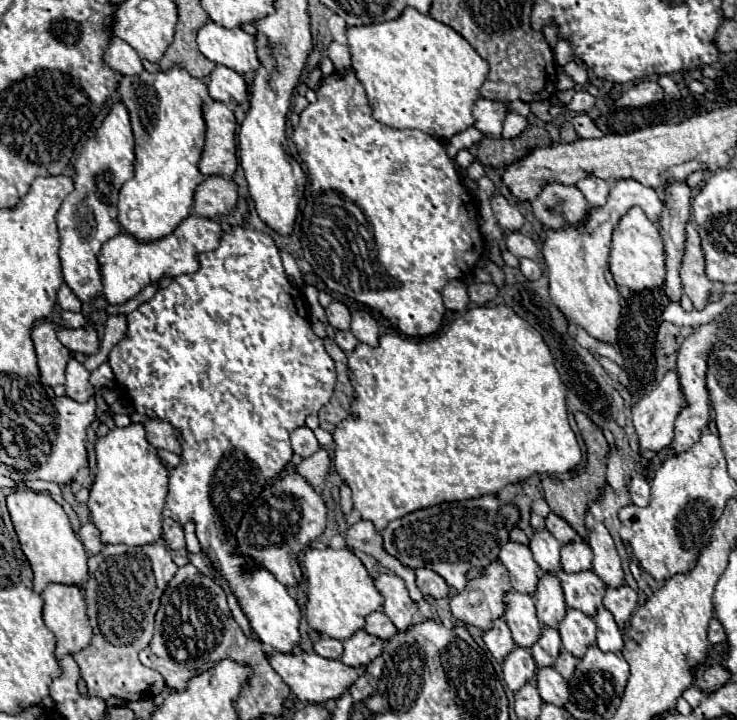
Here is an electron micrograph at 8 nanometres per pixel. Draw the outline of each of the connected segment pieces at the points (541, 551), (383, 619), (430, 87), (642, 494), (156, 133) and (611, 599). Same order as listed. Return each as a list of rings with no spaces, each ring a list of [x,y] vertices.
[[[535,530],[529,542],[529,550],[533,552],[535,562],[545,572],[555,572],[561,568],[559,548],[561,548],[561,542],[557,542],[549,530]]]
[[[373,612],[373,614],[369,614],[369,616],[365,618],[363,630],[369,632],[371,636],[381,638],[381,640],[387,640],[387,638],[391,638],[391,636],[397,632],[397,628],[391,624],[391,620],[389,620],[383,612]]]
[[[405,8],[395,20],[349,28],[347,46],[351,52],[351,68],[367,92],[377,122],[391,128],[417,128],[441,140],[473,126],[471,108],[479,98],[479,88],[487,78],[489,66],[453,28],[417,12],[415,8]]]
[[[631,478],[629,486],[627,486],[631,500],[635,506],[647,506],[649,502],[649,484],[645,478]]]
[[[179,66],[169,72],[141,72],[137,76],[123,76],[119,80],[119,100],[129,108],[135,134],[135,174],[119,190],[117,220],[121,230],[127,236],[133,236],[137,242],[153,242],[165,238],[181,224],[181,220],[191,214],[195,186],[205,178],[197,170],[197,160],[205,146],[205,122],[201,116],[203,98],[207,98],[205,82],[193,78]]]
[[[621,584],[617,588],[607,586],[603,606],[613,614],[619,628],[623,628],[623,626],[627,626],[631,614],[637,608],[637,592],[633,588],[629,588],[627,584]]]

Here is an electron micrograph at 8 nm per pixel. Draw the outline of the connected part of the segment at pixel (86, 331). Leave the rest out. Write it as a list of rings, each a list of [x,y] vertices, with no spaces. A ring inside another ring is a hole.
[[[57,328],[57,338],[63,346],[67,346],[71,352],[81,352],[81,354],[95,354],[99,350],[99,338],[93,328]]]

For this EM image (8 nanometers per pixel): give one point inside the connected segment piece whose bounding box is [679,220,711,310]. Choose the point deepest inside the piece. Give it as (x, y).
(695, 284)

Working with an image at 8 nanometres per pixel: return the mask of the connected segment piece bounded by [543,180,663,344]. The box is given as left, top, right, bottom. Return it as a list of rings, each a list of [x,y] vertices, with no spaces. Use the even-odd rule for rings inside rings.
[[[617,180],[609,188],[609,200],[605,206],[591,206],[581,226],[563,224],[557,230],[543,230],[543,258],[547,264],[547,276],[551,284],[551,298],[567,320],[583,326],[589,336],[607,344],[617,342],[621,304],[619,292],[605,280],[605,268],[609,260],[609,238],[619,218],[631,208],[639,206],[649,220],[659,220],[663,200],[659,200],[653,188],[639,184],[637,180]]]

